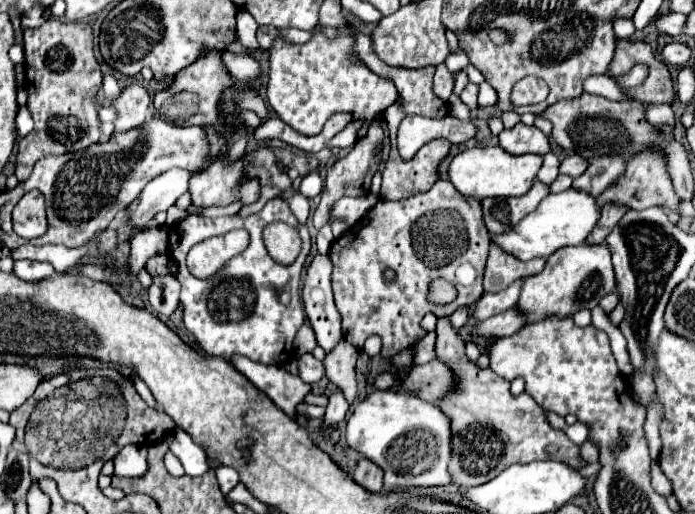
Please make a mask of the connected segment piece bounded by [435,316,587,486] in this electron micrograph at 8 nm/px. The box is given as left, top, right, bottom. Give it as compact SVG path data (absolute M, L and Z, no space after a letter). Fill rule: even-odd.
M449 316L437 318L435 350L439 360L451 364L451 370L459 374L459 392L439 404L453 424L453 458L449 470L455 484L479 486L511 464L529 464L535 460L557 460L575 468L587 466L579 454L579 446L563 430L551 428L543 408L527 392L511 396L505 378L499 378L491 368L481 370L465 358L463 338L451 326Z

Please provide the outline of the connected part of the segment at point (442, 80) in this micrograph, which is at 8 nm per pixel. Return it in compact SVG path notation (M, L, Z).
M439 64L439 66L437 66L437 80L435 80L435 84L433 84L435 94L447 102L449 96L453 94L453 84L455 84L455 76L447 72L445 64Z

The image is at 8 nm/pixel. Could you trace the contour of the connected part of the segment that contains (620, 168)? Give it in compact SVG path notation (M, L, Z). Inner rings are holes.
M619 154L595 156L589 168L579 178L573 180L573 188L591 190L591 194L599 196L625 174L625 168L627 168L627 162Z

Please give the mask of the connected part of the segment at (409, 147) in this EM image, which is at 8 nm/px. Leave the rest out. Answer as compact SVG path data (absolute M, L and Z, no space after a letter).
M407 115L397 132L397 148L403 160L410 160L417 151L435 138L447 138L451 144L465 144L477 136L473 122L447 116L430 119L419 115Z

